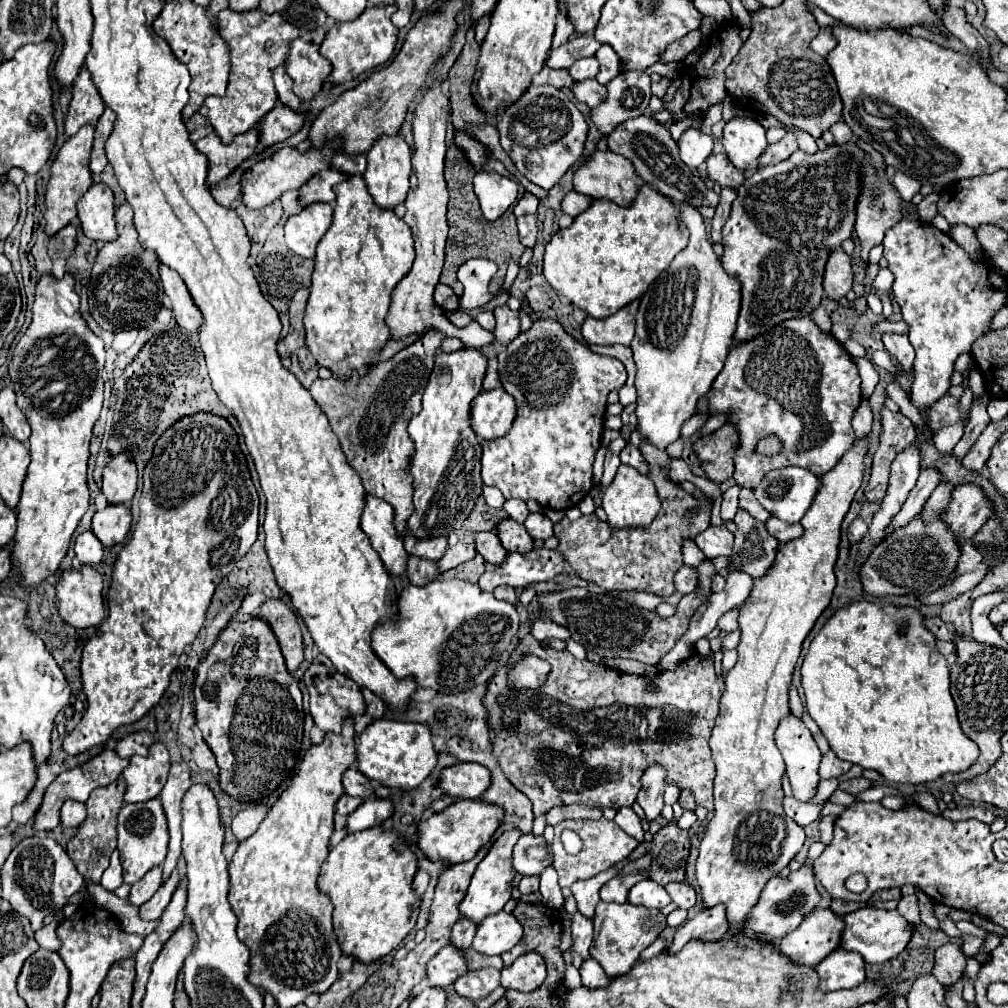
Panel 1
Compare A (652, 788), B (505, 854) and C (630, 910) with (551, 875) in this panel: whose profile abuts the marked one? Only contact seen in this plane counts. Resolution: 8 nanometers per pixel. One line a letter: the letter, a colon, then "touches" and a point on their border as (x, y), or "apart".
A: apart
B: apart
C: apart

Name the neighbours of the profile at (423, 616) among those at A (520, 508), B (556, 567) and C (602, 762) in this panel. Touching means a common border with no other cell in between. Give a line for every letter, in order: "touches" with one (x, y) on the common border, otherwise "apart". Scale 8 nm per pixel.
A: apart
B: touches (482, 589)
C: touches (493, 675)

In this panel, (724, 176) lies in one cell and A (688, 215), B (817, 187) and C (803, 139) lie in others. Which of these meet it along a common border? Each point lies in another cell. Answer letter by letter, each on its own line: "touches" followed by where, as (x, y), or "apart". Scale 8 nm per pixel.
A: apart
B: touches (742, 183)
C: apart

